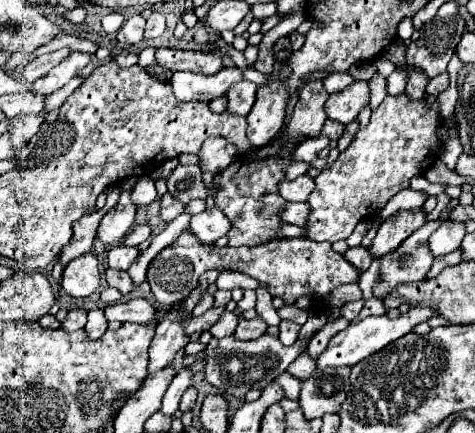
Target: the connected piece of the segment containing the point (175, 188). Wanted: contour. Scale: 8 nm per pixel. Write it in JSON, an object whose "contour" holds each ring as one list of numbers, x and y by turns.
{"contour":[[176,166,172,174,166,178,168,192,188,204,194,198,206,198,206,186,202,182,202,170,200,166]]}

